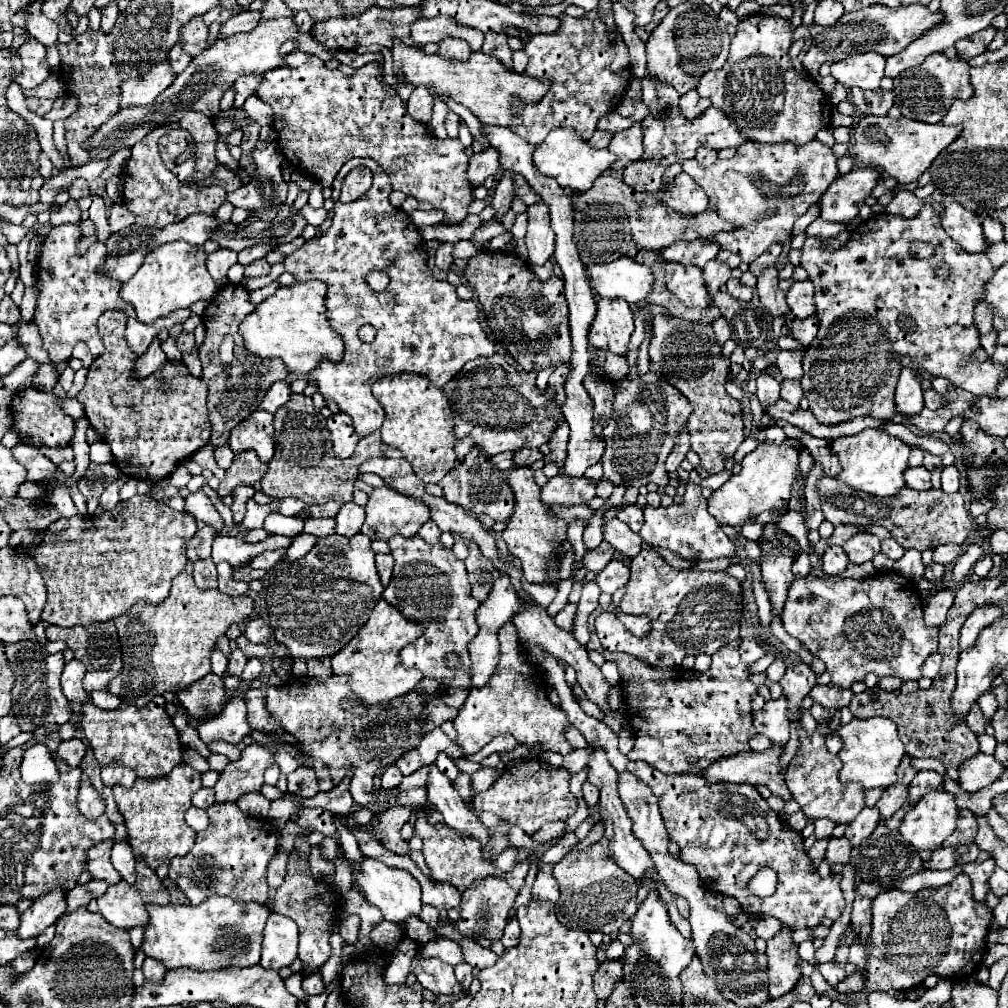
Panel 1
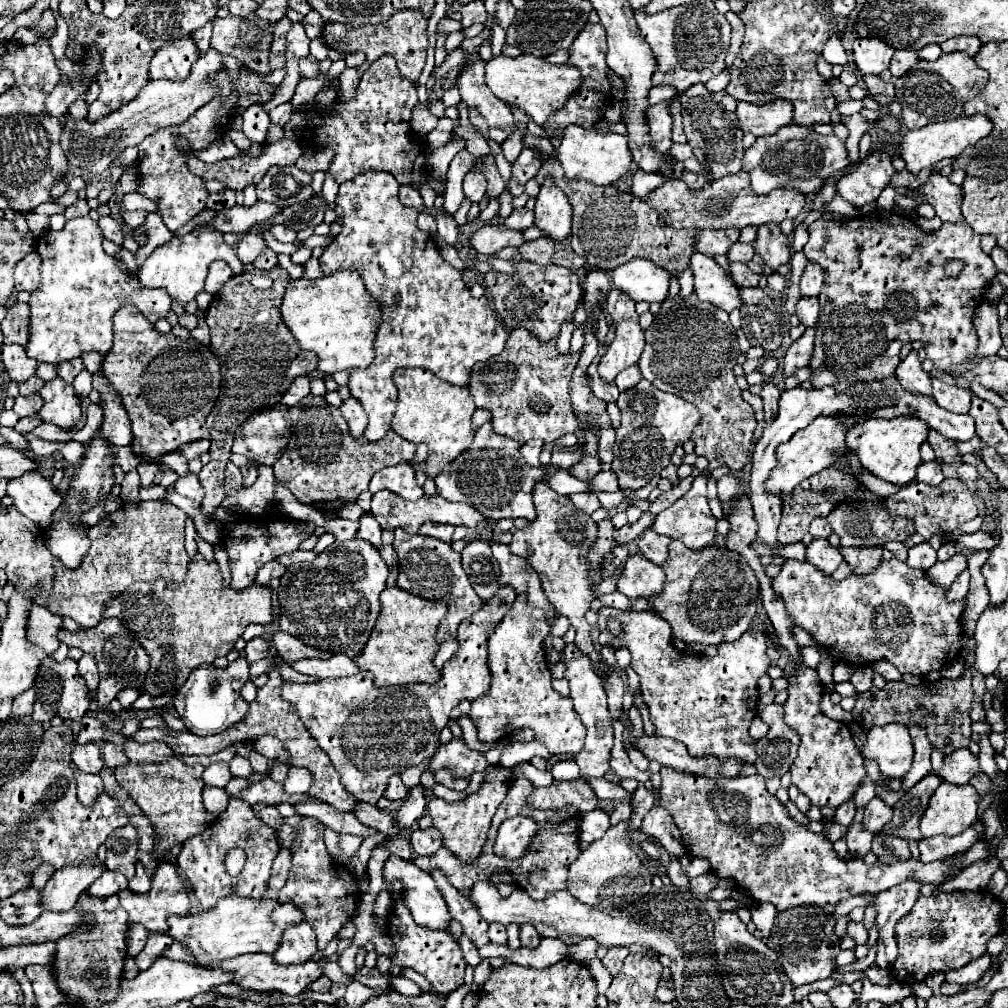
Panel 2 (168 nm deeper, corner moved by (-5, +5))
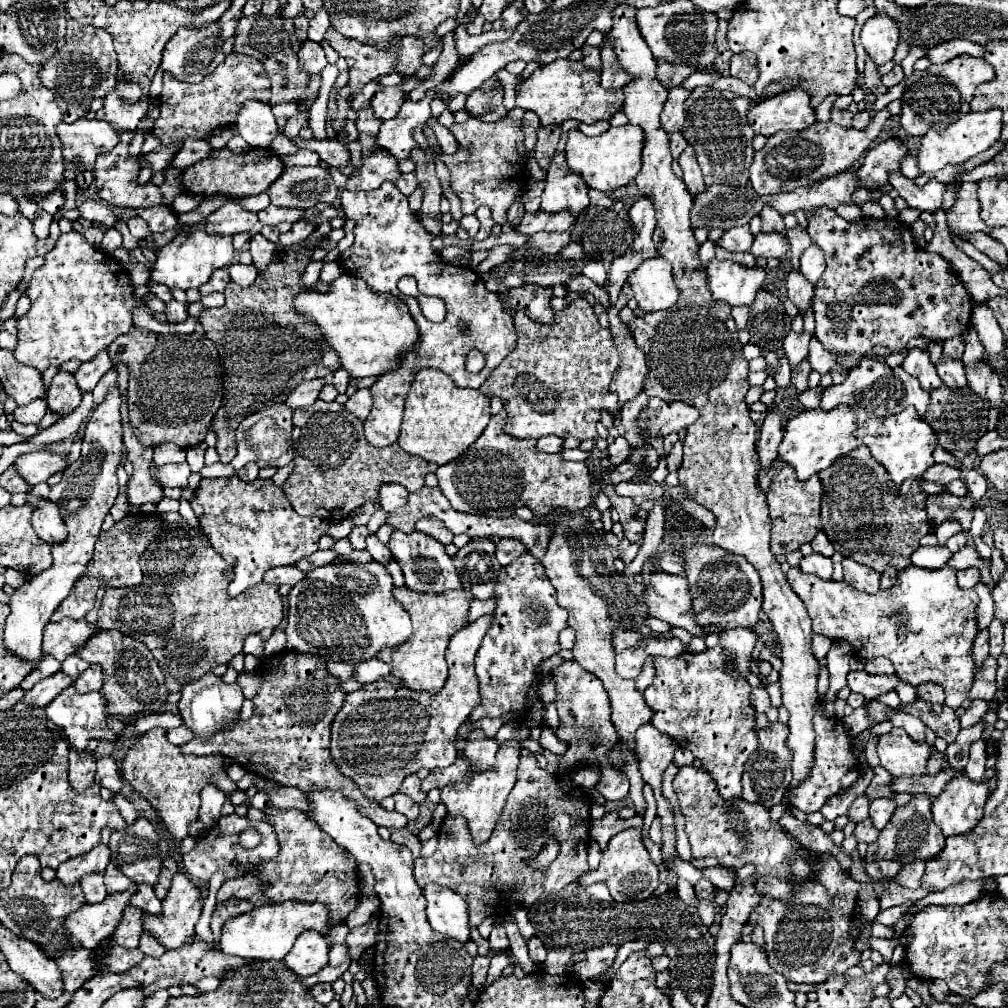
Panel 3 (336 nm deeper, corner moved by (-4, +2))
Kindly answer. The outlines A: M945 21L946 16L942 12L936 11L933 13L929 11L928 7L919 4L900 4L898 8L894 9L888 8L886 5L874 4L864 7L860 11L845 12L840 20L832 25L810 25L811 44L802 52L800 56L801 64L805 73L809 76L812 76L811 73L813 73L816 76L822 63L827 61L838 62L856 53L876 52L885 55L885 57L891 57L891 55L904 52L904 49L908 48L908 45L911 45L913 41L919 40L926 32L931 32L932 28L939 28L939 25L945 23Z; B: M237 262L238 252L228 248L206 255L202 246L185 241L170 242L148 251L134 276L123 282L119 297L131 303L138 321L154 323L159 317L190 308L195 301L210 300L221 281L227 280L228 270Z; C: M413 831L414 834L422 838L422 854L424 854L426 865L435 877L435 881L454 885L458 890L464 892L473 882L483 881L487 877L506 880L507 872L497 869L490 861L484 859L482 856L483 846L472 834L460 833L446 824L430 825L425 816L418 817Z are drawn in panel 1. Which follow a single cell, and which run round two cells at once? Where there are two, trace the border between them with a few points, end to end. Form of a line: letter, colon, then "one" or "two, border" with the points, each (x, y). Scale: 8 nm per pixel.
A: one
B: two, border (207, 255), (205, 265), (208, 274), (217, 285)
C: one

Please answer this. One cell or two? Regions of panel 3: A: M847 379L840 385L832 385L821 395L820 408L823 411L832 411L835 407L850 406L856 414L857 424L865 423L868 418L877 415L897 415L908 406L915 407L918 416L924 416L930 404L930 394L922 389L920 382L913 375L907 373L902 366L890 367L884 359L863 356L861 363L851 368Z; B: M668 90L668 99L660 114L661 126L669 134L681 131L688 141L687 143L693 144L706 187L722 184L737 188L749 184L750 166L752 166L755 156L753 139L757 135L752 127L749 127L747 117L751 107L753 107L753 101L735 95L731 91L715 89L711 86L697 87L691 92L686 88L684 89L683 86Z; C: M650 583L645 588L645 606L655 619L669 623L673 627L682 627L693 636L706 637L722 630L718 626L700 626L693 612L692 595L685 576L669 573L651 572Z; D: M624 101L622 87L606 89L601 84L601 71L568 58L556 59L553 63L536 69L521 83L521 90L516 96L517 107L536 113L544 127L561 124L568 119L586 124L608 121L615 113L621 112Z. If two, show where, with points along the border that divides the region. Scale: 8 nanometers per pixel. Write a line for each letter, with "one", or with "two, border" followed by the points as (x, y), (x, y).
A: one
B: two, border (691, 92), (683, 103), (685, 119), (682, 131)
C: one
D: one

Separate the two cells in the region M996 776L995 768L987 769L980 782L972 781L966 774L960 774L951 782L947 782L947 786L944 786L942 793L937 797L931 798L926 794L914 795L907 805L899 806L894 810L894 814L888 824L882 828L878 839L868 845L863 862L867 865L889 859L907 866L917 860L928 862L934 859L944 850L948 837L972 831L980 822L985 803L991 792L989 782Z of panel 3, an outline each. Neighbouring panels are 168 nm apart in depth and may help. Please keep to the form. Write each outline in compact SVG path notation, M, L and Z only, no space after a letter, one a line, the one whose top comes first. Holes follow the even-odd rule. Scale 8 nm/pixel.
M987 769L984 778L980 782L972 781L966 774L960 774L947 782L942 793L937 797L931 798L931 812L935 825L941 829L947 838L952 835L960 835L972 831L983 816L983 809L990 795L989 782L997 776L997 770Z
M926 794L914 795L907 805L899 806L894 810L894 814L888 824L882 828L878 839L868 845L863 862L867 865L889 859L890 861L898 861L902 866L915 863L917 860L928 862L944 850L945 843L947 843L947 837L933 820L931 797Z

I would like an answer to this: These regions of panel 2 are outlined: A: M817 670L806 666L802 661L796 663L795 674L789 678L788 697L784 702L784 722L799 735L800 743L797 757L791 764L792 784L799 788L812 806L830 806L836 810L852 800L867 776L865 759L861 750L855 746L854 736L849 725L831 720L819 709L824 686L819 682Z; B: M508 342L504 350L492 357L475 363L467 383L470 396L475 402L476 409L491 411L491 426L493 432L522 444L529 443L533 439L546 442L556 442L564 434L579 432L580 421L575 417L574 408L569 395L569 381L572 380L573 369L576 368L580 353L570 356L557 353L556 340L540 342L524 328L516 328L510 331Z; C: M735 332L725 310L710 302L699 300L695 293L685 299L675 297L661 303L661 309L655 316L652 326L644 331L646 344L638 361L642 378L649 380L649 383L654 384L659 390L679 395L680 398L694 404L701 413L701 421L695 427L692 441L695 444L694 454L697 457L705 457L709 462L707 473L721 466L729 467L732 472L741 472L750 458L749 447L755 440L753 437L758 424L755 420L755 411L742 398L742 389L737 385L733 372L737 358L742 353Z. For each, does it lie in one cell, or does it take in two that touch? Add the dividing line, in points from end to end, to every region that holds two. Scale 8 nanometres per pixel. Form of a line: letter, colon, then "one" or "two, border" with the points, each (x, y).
A: one
B: one
C: one

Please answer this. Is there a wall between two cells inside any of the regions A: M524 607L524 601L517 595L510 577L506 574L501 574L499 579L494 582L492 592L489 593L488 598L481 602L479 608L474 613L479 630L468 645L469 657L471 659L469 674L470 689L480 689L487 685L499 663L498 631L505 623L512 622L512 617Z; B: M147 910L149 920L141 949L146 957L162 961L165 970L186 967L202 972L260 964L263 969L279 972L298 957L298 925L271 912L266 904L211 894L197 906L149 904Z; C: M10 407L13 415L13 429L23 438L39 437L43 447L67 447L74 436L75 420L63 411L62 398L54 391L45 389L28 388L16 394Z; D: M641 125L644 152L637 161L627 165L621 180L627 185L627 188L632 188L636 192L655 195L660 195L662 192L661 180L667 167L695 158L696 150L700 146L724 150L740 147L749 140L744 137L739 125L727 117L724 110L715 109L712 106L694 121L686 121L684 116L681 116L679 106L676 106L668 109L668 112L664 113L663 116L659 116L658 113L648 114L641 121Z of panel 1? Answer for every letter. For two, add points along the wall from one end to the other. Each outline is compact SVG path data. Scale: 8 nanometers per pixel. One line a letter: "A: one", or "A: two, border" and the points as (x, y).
A: one
B: two, border (271, 912), (263, 927), (259, 963)
C: one
D: one

